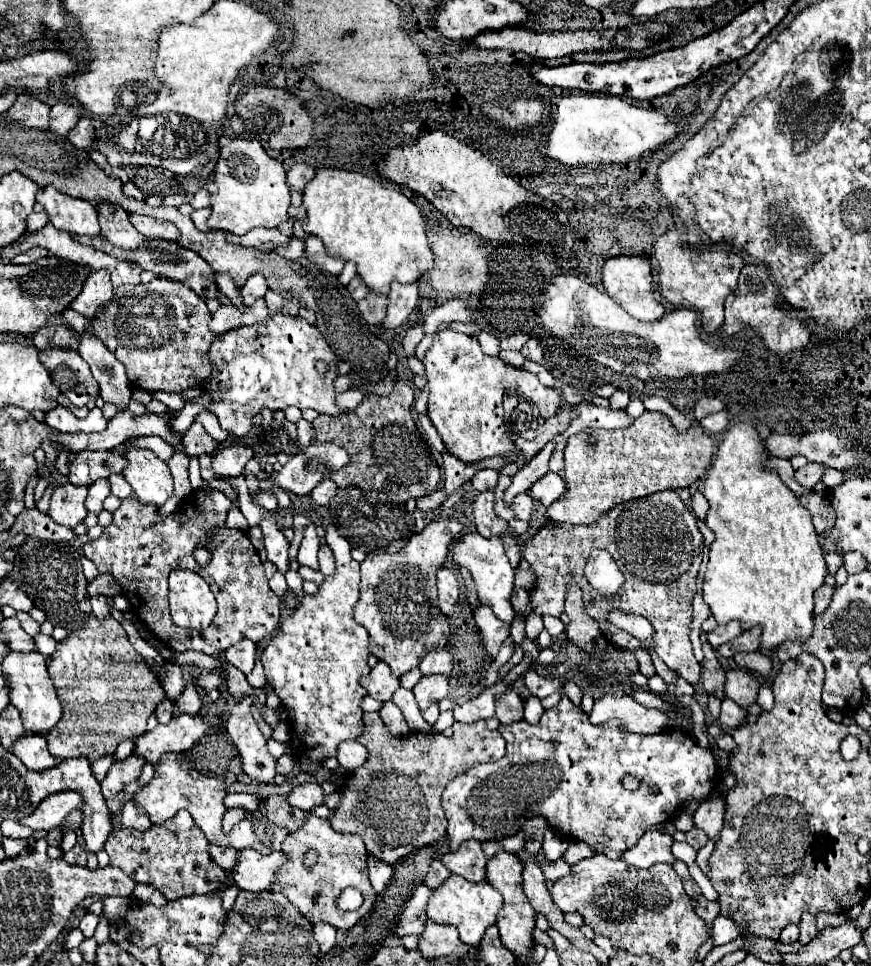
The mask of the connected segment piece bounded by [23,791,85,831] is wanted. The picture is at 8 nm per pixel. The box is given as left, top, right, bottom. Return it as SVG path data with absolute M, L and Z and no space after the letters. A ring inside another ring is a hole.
M59 791L59 793L53 793L51 797L43 799L37 809L25 817L23 825L31 827L33 831L49 831L49 829L55 829L55 827L61 827L63 819L79 809L83 811L83 795L81 793L75 793L75 791Z

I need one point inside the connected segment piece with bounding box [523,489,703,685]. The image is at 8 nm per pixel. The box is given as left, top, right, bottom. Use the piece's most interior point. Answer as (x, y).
(656, 542)

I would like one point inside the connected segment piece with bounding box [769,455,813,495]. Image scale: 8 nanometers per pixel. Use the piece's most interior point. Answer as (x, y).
(783, 467)

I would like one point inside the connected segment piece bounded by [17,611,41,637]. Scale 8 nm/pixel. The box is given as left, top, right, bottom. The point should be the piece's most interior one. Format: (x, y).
(30, 625)

